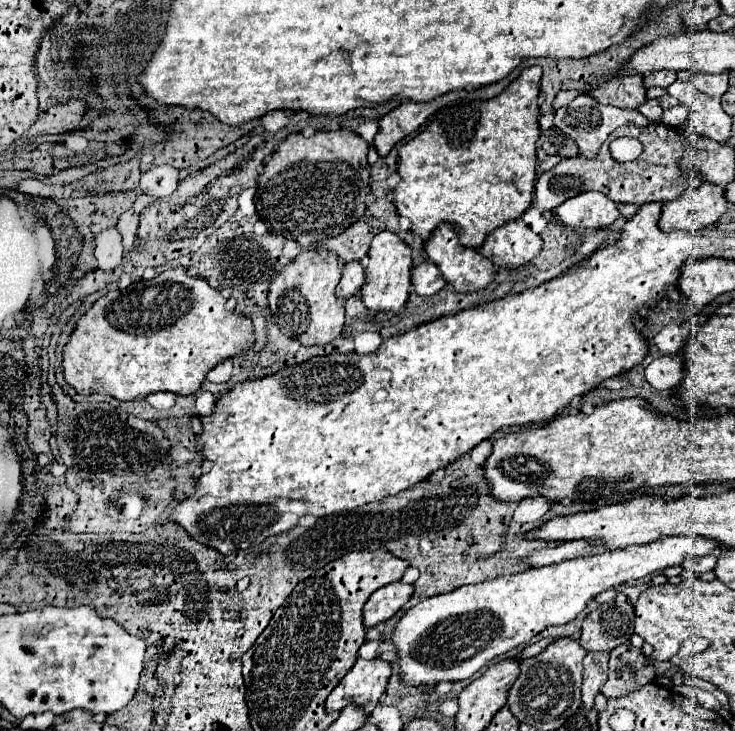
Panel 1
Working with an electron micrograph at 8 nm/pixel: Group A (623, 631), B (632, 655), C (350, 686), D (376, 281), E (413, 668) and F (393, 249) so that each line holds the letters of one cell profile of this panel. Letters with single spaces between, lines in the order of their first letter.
A
B
C
D F
E

